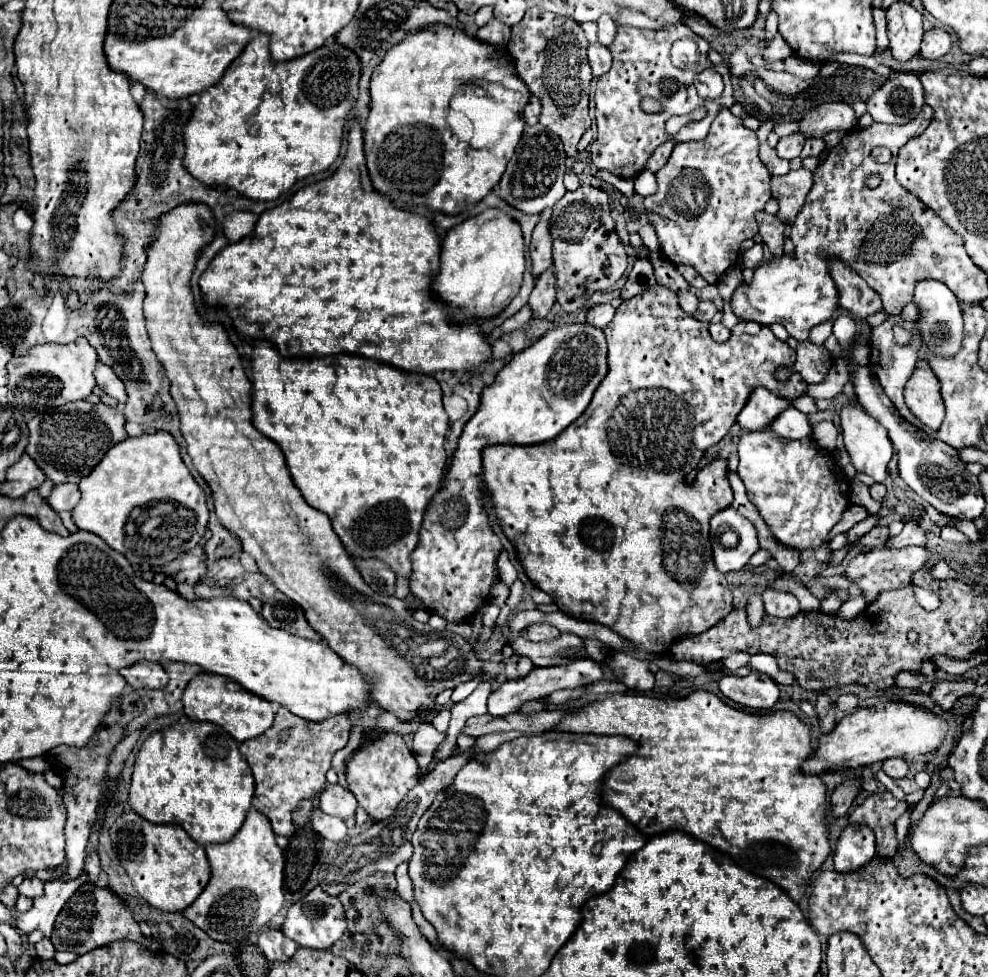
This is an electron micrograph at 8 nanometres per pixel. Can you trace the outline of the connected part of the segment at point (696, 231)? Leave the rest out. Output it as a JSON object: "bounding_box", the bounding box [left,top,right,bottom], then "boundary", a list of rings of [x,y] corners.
{"bounding_box":[645,108,771,284],"boundary":[[[723,108],[715,116],[707,138],[703,142],[677,144],[669,162],[655,176],[659,188],[655,194],[645,198],[645,210],[657,232],[661,252],[675,266],[693,266],[709,284],[717,284],[725,270],[739,260],[743,240],[753,238],[759,232],[755,214],[771,200],[771,174],[759,158],[757,134],[745,128],[743,120],[733,116],[729,108]]]}

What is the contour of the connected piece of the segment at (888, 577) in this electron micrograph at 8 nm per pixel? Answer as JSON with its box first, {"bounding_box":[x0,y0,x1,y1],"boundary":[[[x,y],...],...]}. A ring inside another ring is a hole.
{"bounding_box":[843,546,931,604],"boundary":[[[907,546],[907,548],[879,548],[879,550],[871,550],[871,552],[861,552],[857,554],[845,568],[843,576],[851,582],[855,582],[863,596],[867,598],[867,604],[871,604],[883,590],[895,590],[895,588],[903,588],[903,586],[911,586],[911,574],[915,574],[917,570],[929,566],[931,562],[931,552],[927,548],[919,548],[919,546]]]}

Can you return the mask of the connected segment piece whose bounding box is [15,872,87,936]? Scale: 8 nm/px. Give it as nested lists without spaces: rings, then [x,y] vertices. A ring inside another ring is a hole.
[[[83,872],[75,880],[57,876],[45,882],[45,894],[33,900],[33,908],[29,912],[17,914],[15,926],[25,934],[31,934],[33,930],[41,930],[45,936],[51,936],[57,914],[61,912],[65,902],[71,898],[71,894],[85,882],[87,882],[87,872]]]

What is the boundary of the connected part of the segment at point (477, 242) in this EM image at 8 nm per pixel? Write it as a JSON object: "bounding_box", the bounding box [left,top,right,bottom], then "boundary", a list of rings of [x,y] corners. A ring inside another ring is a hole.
{"bounding_box":[435,208,525,318],"boundary":[[[487,208],[477,216],[453,226],[441,248],[441,270],[435,278],[435,292],[449,306],[453,306],[459,318],[479,316],[491,318],[505,310],[517,296],[525,272],[525,244],[519,222],[499,208]]]}

